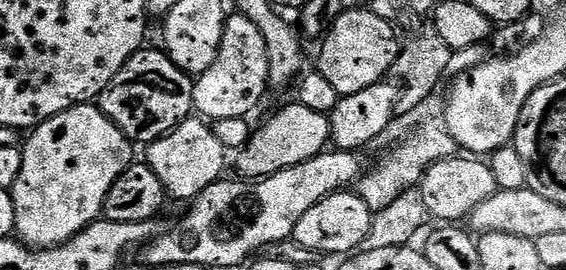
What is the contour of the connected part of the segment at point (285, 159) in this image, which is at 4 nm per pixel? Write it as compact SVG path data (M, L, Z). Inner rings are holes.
M298 102L287 104L276 116L271 116L260 128L251 133L250 140L244 148L238 149L239 172L244 180L263 180L266 176L289 170L309 158L318 156L328 147L331 138L331 121L317 110Z

